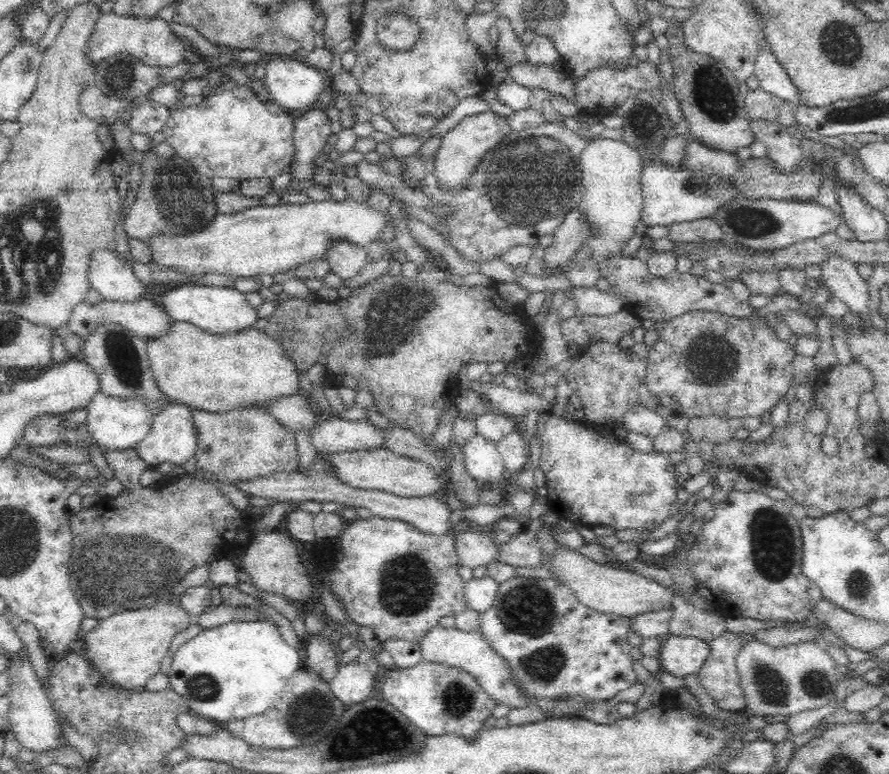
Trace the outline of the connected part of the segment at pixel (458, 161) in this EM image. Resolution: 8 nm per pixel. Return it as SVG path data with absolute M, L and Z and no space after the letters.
M487 111L466 116L456 124L456 128L448 130L441 138L438 150L433 155L433 171L439 190L464 190L470 178L474 176L480 160L512 131L506 117Z

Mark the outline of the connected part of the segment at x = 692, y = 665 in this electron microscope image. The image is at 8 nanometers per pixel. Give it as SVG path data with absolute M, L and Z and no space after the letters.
M666 635L657 655L664 672L680 678L696 675L709 653L709 644L694 636Z

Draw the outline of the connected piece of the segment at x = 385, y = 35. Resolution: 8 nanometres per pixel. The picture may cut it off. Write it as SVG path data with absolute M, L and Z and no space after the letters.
M384 14L377 21L376 37L388 49L410 49L420 37L420 28L408 15Z

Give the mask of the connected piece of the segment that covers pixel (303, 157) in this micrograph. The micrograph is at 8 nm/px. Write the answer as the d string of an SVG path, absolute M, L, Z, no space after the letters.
M316 105L295 119L293 128L294 152L288 171L296 182L314 178L316 160L331 134L329 117Z

